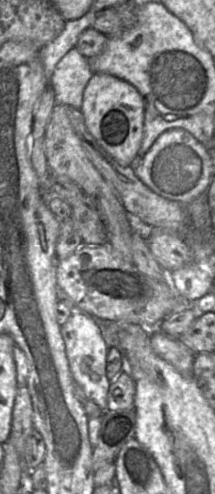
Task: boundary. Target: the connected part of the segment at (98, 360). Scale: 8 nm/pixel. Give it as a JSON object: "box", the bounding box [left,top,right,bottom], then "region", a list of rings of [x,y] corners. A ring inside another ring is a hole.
{"box":[60,306,110,410],"region":[[[72,306],[72,315],[61,326],[60,331],[74,381],[81,386],[87,398],[95,402],[102,410],[108,410],[107,394],[110,381],[106,376],[106,358],[110,347],[102,334],[98,321]]]}

